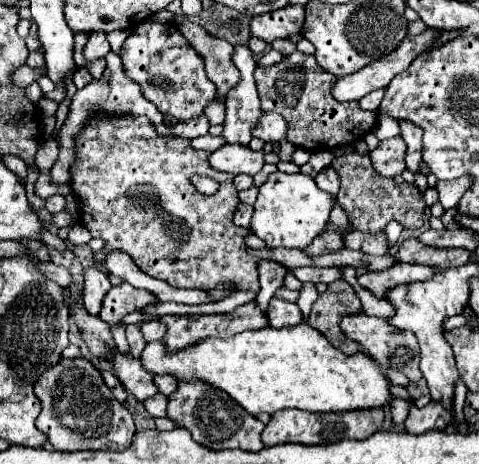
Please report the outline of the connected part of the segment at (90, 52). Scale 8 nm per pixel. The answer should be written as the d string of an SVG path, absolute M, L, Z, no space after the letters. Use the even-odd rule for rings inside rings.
M92 32L90 38L88 38L88 44L84 46L84 56L86 60L98 60L98 58L104 58L106 54L110 52L110 44L106 40L106 34L104 32Z

